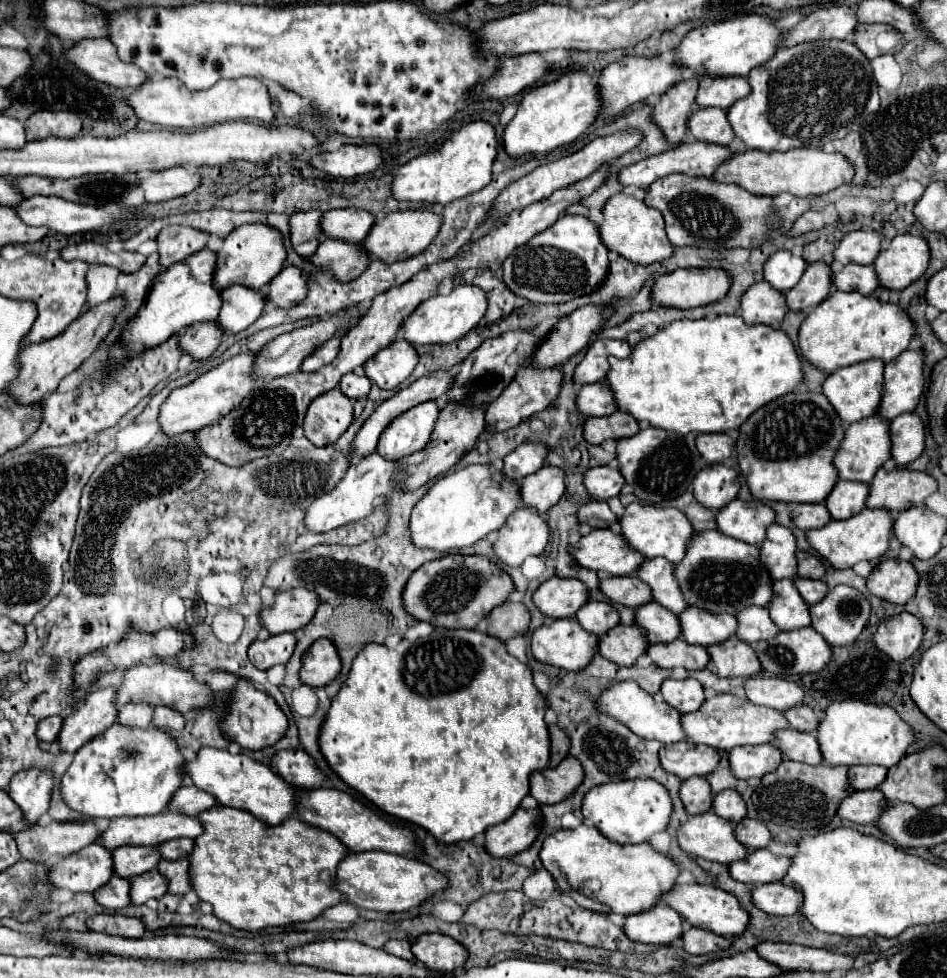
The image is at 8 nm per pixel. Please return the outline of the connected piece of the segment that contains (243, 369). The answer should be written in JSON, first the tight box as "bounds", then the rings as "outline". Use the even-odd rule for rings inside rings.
{"bounds":[160,351,258,435],"outline":[[[254,351],[238,353],[238,355],[222,361],[220,365],[212,367],[204,375],[196,377],[190,385],[174,389],[170,393],[170,397],[166,399],[166,403],[160,407],[162,431],[168,435],[178,435],[184,431],[198,431],[198,429],[226,417],[226,413],[230,413],[230,409],[234,409],[234,405],[240,405],[258,385],[258,379],[252,373],[256,357],[258,357],[258,353],[254,353]]]}

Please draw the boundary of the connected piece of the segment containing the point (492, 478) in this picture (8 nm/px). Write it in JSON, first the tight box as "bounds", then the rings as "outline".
{"bounds":[410,465,522,551],"outline":[[[468,465],[436,481],[436,485],[416,503],[410,517],[412,541],[416,547],[436,551],[458,551],[474,545],[490,531],[500,529],[514,509],[522,507],[520,481],[492,471],[490,465]]]}

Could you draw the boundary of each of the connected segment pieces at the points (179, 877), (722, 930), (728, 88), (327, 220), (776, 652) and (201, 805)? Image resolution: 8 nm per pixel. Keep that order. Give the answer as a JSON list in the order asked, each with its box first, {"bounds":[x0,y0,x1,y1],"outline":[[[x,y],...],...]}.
[{"bounds":[158,859,192,895],"outline":[[[178,859],[178,861],[160,861],[158,871],[168,879],[168,893],[178,893],[184,895],[192,889],[190,885],[190,865],[188,859]]]},{"bounds":[662,883,750,939],"outline":[[[698,883],[676,885],[672,891],[664,893],[662,901],[672,909],[676,909],[690,925],[730,939],[738,937],[738,933],[742,933],[742,929],[746,929],[746,925],[750,923],[750,915],[740,907],[738,899],[732,893],[714,885],[698,885]]]},{"bounds":[696,77,750,109],"outline":[[[702,77],[696,95],[696,105],[702,109],[704,107],[728,109],[734,101],[746,97],[748,93],[750,85],[746,77],[722,77],[722,79]]]},{"bounds":[320,209,374,245],"outline":[[[334,209],[326,211],[320,219],[320,229],[330,239],[342,239],[358,245],[366,239],[374,225],[374,215],[362,209]]]},{"bounds":[754,627,832,677],"outline":[[[804,627],[804,629],[796,629],[796,631],[784,631],[778,633],[772,639],[760,641],[754,645],[756,655],[762,663],[764,671],[770,673],[778,673],[780,677],[788,677],[788,675],[798,675],[798,673],[814,673],[820,671],[824,665],[828,665],[830,657],[832,657],[832,647],[826,643],[826,639],[816,633],[812,627]]]},{"bounds":[170,785,218,817],"outline":[[[196,785],[182,787],[170,803],[170,811],[180,811],[180,813],[186,813],[192,817],[200,815],[212,807],[218,807],[218,801],[214,801],[210,797],[210,793],[202,793],[202,789],[198,789]]]}]

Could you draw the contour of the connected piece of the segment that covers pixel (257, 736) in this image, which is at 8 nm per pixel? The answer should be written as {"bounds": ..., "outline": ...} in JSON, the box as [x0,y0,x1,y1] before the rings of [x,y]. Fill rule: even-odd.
{"bounds":[222,679,288,751],"outline":[[[240,679],[234,689],[232,709],[222,721],[222,733],[232,743],[238,743],[240,747],[250,749],[250,751],[258,751],[258,749],[266,749],[278,743],[286,735],[286,729],[288,729],[288,719],[284,711],[276,705],[276,701],[268,693],[258,691],[250,681]]]}

